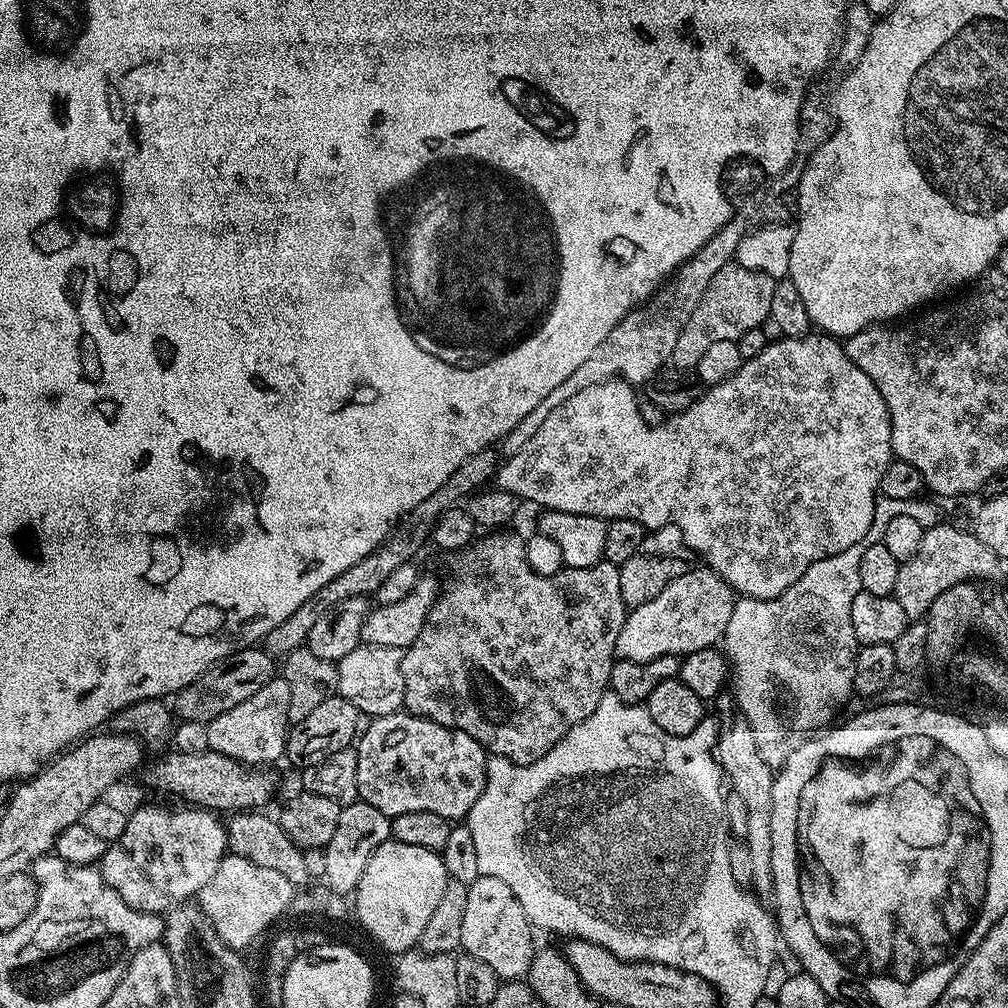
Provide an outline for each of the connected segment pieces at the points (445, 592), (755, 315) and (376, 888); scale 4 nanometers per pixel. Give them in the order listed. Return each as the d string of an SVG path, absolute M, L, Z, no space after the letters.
M492 530L472 541L467 548L455 553L452 564L452 580L443 585L430 614L426 618L426 626L422 626L422 634L414 638L414 642L403 649L400 665L402 666L402 682L404 683L404 708L414 716L438 722L447 728L462 730L462 734L470 734L489 753L504 756L515 764L533 764L538 762L561 738L578 722L590 718L602 702L604 693L609 691L608 679L610 670L616 660L616 643L618 633L622 630L622 622L629 614L622 598L622 582L617 565L607 562L595 564L592 568L570 568L553 576L534 574L530 570L530 562L526 562L525 537L515 536L512 530Z
M735 262L722 266L722 270L710 278L710 286L706 286L702 302L694 306L690 322L682 326L682 334L678 334L671 363L681 370L695 369L702 354L706 354L706 349L714 346L714 342L737 341L742 338L742 334L746 334L746 330L761 327L768 320L776 282L770 274L746 270L746 266Z
M389 838L366 862L362 878L354 893L354 909L358 918L363 918L371 939L380 943L391 954L411 952L422 938L422 929L438 907L448 885L448 871L444 857L422 846L406 846Z

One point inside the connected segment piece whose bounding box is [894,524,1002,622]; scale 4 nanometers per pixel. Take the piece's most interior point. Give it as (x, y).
(948, 556)

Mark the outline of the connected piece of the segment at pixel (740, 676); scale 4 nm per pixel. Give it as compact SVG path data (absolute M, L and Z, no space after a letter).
M861 542L854 546L846 546L842 554L834 554L830 558L822 558L802 574L802 578L790 590L786 590L781 596L774 599L750 599L739 597L732 605L730 622L726 626L722 637L722 646L725 655L729 659L732 669L732 684L736 686L737 709L750 722L757 735L780 734L782 732L809 732L817 731L825 727L838 712L838 710L853 695L853 676L856 656L860 649L860 643L854 634L854 626L850 622L850 606L854 606L854 598L862 591L858 578L858 566L862 563L862 553L866 550L866 543Z

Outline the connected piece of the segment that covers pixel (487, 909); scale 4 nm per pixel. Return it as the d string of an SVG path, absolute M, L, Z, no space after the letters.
M481 875L473 884L468 885L460 948L467 955L487 962L501 981L516 982L527 977L534 955L532 932L534 933L534 928L528 915L522 910L518 898L514 898L514 890L510 890L506 882Z

